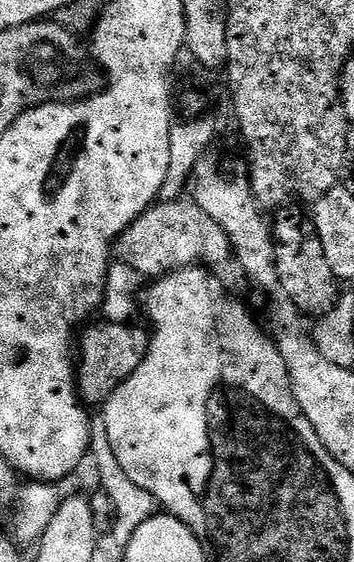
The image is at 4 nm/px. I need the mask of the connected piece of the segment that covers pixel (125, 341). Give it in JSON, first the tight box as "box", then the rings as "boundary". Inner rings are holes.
{"box":[77,320,149,404],"boundary":[[[108,320],[100,323],[100,326],[86,327],[88,330],[83,334],[81,350],[79,352],[78,349],[77,352],[77,384],[82,399],[89,404],[106,403],[118,386],[143,363],[143,356],[147,353],[149,345],[146,342],[139,342],[135,334],[127,334],[127,324]]]}

